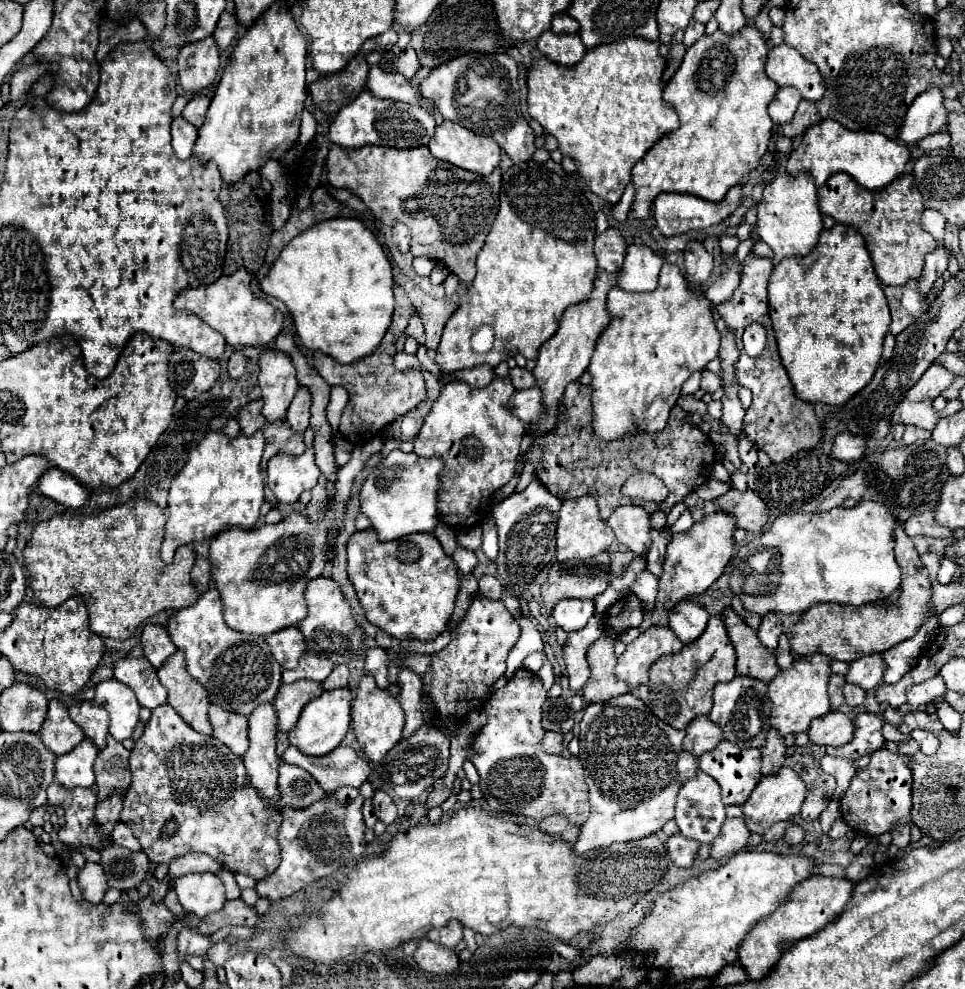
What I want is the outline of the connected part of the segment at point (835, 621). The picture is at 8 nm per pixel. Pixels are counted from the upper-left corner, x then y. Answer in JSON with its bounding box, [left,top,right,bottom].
[788,526,932,662]

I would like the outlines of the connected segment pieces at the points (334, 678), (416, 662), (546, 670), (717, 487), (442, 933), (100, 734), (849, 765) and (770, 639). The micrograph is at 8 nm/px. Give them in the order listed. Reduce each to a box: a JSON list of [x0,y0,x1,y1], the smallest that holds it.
[[322,666,350,690],[404,654,430,674],[536,662,554,690],[698,480,730,502],[428,920,464,946],[70,700,108,748],[820,754,856,801],[758,614,782,650]]

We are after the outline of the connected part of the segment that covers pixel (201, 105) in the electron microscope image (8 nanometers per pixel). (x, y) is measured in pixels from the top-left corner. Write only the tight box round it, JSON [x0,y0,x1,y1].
[182,94,210,128]

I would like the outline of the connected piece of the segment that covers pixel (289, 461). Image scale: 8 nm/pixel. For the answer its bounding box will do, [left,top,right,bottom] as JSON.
[266,448,320,504]

